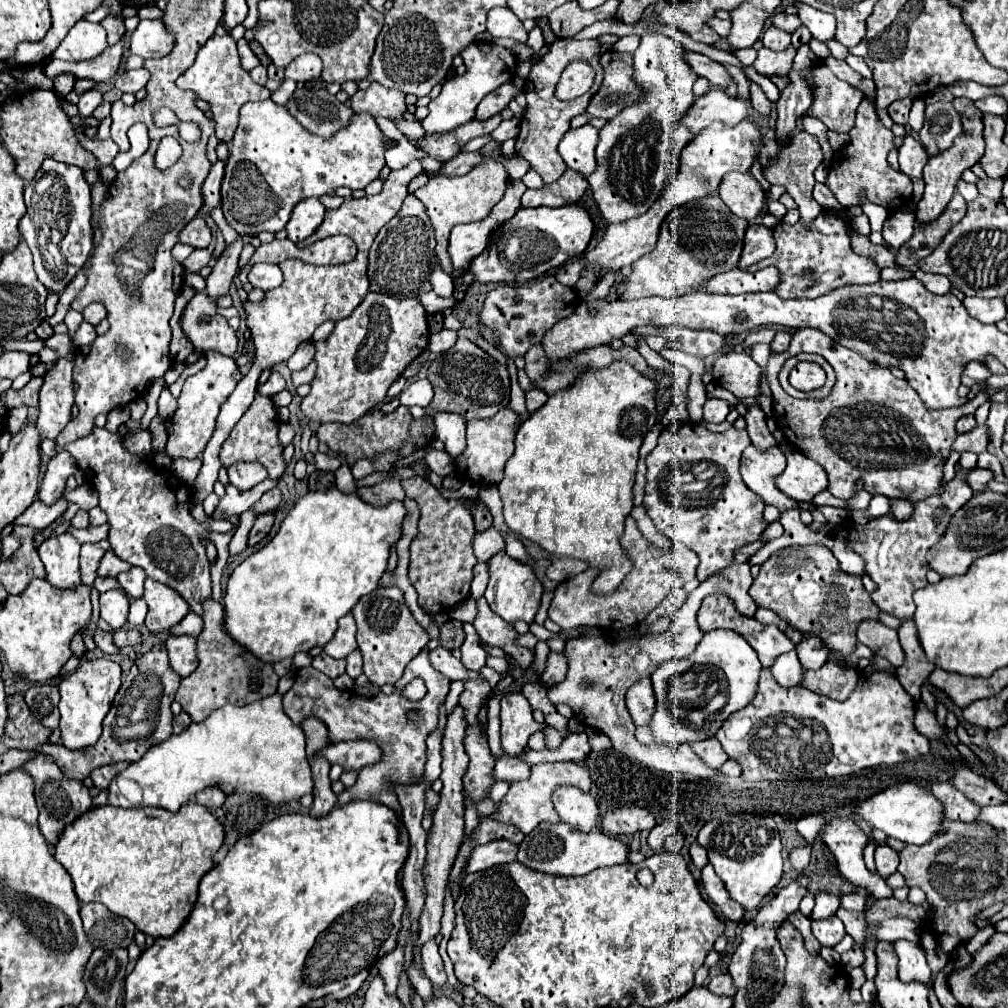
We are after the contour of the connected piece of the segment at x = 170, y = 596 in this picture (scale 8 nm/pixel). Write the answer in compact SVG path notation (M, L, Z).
M151 578L145 580L145 594L143 600L147 602L147 618L145 626L151 632L163 632L179 624L189 612L189 604L183 600L183 596L169 586L155 582Z

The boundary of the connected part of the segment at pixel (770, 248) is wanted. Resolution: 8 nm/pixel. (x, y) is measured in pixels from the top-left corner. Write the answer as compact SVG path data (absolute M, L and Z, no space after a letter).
M749 222L749 228L745 232L745 246L743 246L743 254L739 260L739 268L745 270L763 258L769 258L771 252L775 252L773 232L759 222Z

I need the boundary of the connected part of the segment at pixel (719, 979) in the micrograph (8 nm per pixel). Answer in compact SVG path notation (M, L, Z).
M719 974L715 978L711 978L711 982L707 984L707 988L717 994L717 996L733 996L737 992L733 980L727 974Z

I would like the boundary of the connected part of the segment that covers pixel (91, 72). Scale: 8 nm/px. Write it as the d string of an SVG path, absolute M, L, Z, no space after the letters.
M121 38L115 46L107 48L103 54L99 54L97 58L87 60L87 62L51 60L51 62L47 64L47 68L45 68L45 74L47 74L49 78L55 78L57 74L71 72L71 74L75 74L77 78L93 78L95 82L111 80L111 78L117 74L119 64L121 64L121 58L123 58L123 44L125 44L125 40Z

